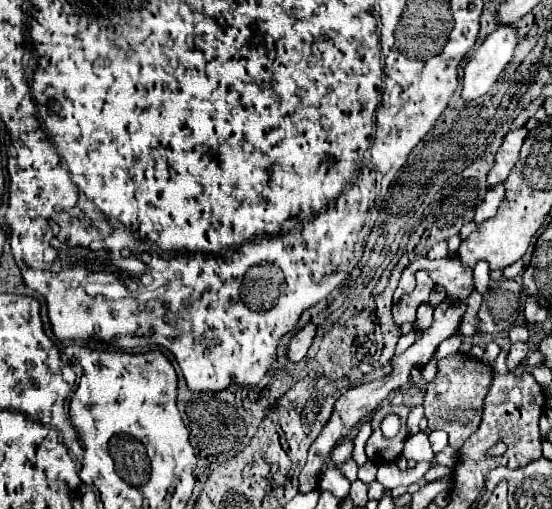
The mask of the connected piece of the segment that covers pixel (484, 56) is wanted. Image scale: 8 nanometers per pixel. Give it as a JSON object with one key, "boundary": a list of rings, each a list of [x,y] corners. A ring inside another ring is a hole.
{"boundary":[[[499,26],[473,52],[463,70],[463,100],[475,100],[489,92],[499,74],[511,62],[519,44],[517,26]]]}

